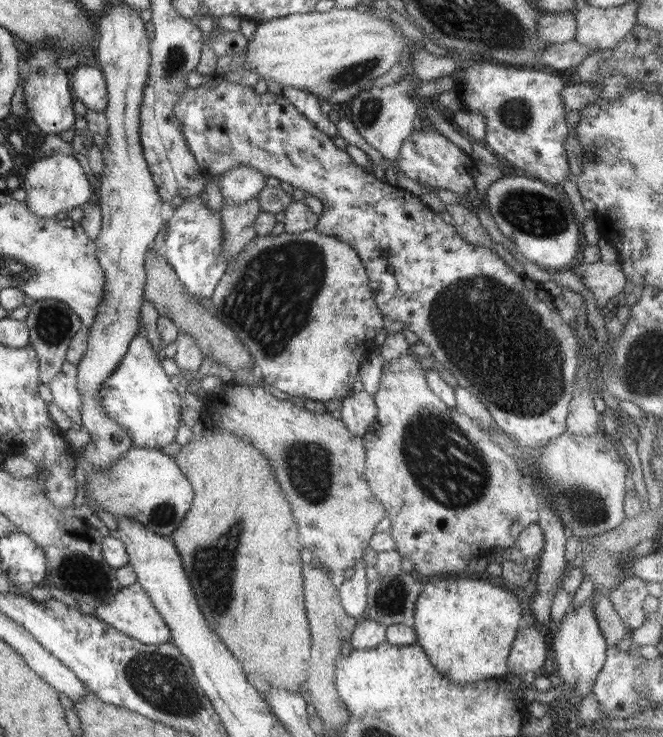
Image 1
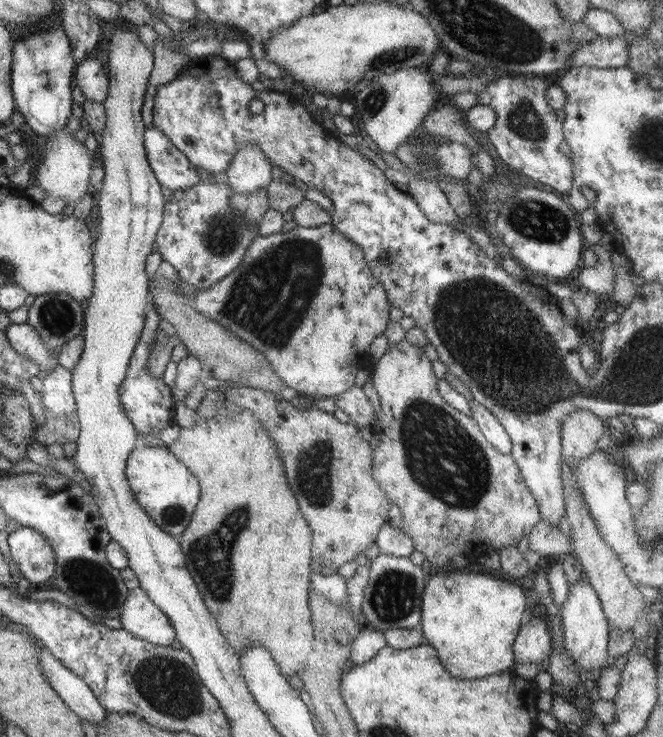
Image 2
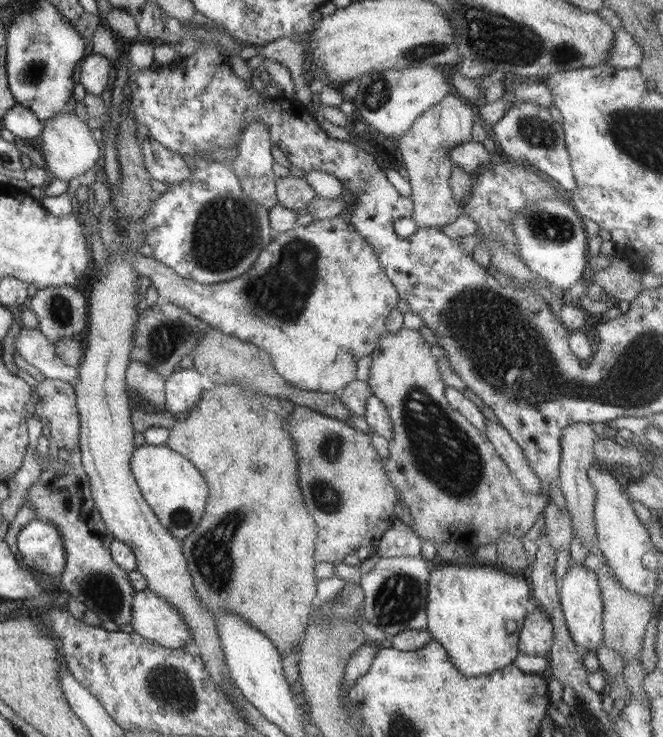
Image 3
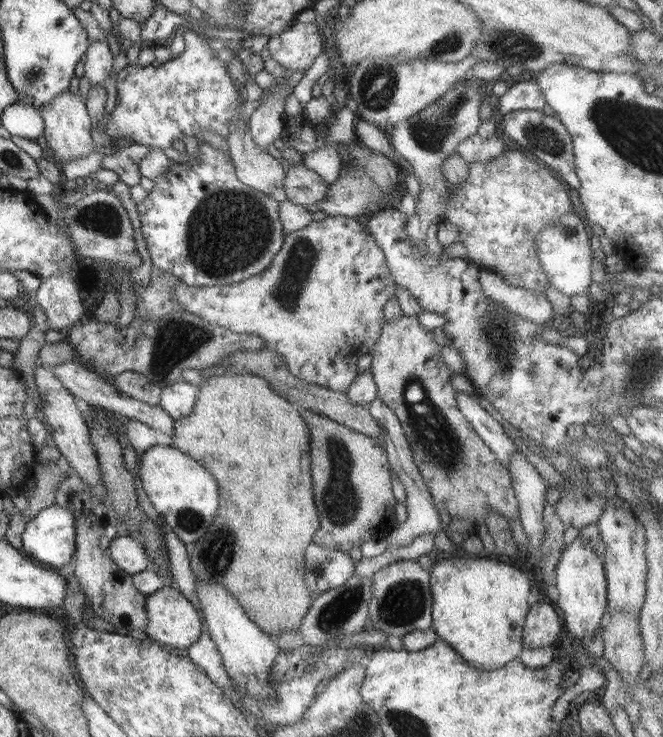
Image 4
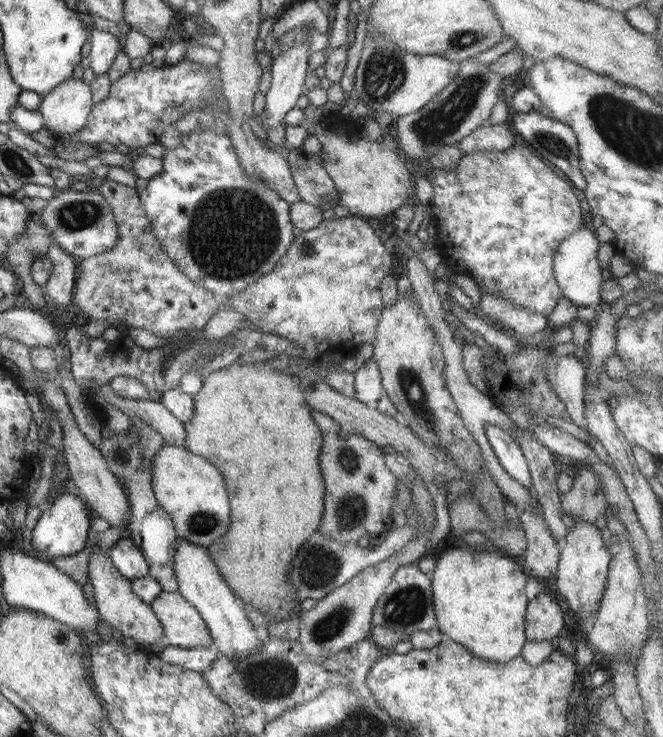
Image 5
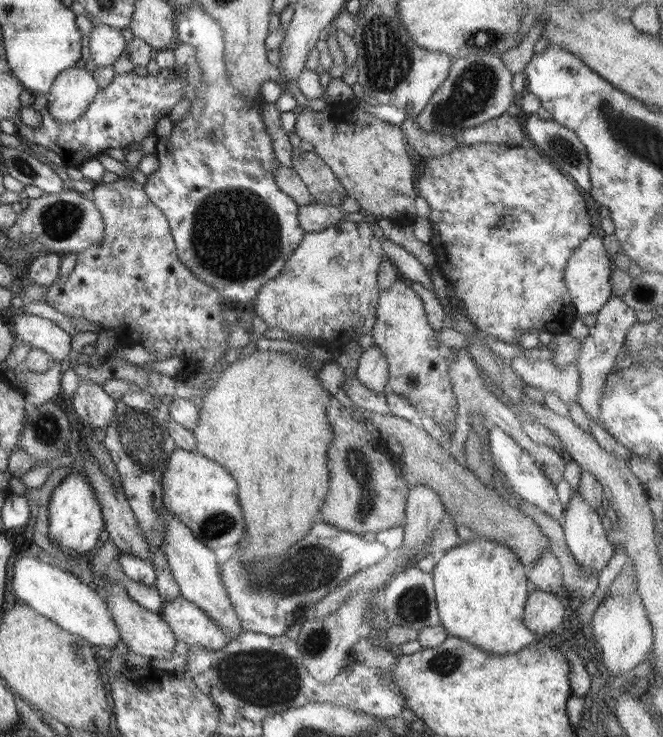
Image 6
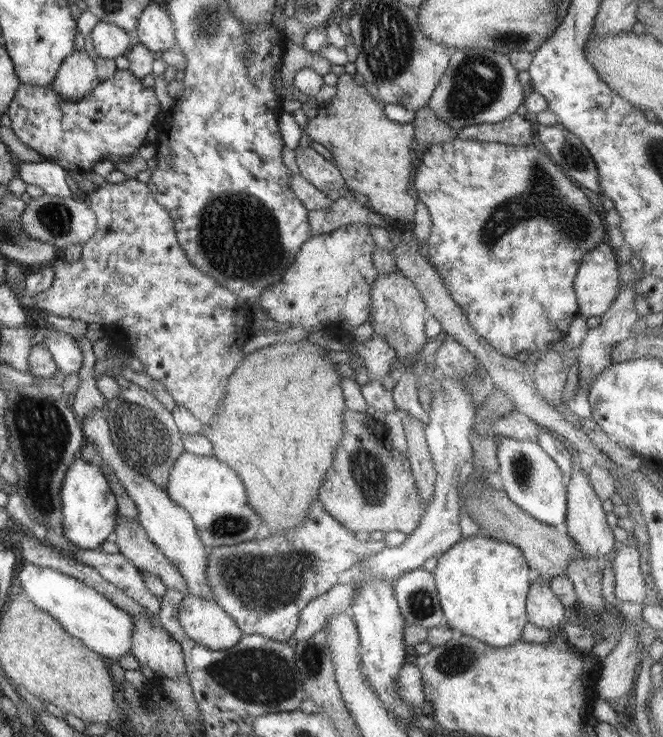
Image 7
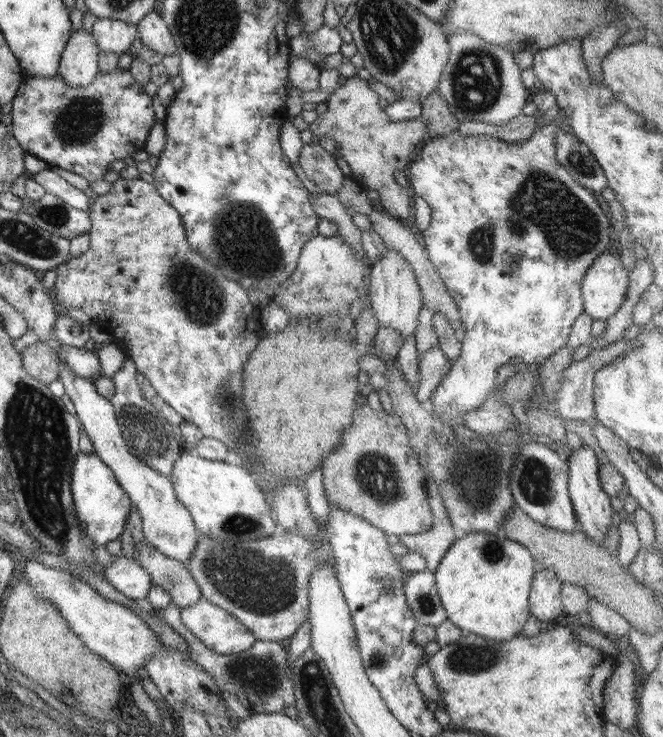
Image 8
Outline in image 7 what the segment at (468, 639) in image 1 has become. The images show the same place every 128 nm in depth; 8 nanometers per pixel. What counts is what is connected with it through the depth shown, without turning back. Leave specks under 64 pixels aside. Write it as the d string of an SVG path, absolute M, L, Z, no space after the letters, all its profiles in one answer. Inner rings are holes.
M489 536L465 537L438 556L436 567L433 573L436 593L447 625L452 631L459 631L462 635L474 637L496 648L504 648L521 640L522 631L528 622L526 604L531 586L528 577L531 569L522 550L509 542Z

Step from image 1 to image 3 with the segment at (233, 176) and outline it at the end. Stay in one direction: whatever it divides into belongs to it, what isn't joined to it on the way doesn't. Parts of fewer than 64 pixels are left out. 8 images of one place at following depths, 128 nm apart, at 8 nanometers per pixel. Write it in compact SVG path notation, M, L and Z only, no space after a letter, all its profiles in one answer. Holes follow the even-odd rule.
M254 121L243 130L238 144L238 156L234 158L230 168L239 179L245 176L270 176L273 174L274 164L271 152L269 130L264 123Z

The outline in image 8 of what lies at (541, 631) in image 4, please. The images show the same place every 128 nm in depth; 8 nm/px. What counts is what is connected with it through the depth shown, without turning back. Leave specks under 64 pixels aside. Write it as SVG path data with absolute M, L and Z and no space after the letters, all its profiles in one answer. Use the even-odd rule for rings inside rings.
M541 569L539 572L536 572L530 590L529 611L540 623L547 624L548 622L555 622L558 616L564 614L560 588L562 588L562 583L558 581L558 575L554 571Z

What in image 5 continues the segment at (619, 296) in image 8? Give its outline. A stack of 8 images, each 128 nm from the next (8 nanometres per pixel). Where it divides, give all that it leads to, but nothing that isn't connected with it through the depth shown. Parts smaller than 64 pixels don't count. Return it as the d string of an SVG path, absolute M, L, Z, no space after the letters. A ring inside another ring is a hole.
M585 227L572 232L555 248L553 254L553 271L555 281L558 283L562 294L569 298L577 307L603 304L600 296L602 273L598 261L598 247L600 242L597 234Z

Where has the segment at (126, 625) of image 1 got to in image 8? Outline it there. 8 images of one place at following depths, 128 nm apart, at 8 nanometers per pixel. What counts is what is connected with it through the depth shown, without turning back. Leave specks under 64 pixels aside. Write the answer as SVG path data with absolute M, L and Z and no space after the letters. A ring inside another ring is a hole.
M203 597L181 609L181 622L216 654L239 654L257 639L229 612Z

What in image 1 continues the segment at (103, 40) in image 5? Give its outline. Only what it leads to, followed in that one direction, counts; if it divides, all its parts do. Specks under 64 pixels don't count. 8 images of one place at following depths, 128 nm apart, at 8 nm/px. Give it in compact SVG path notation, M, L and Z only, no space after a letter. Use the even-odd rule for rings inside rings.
M92 64L79 66L70 76L70 87L74 100L80 101L87 110L104 112L107 85L100 68L92 68Z

